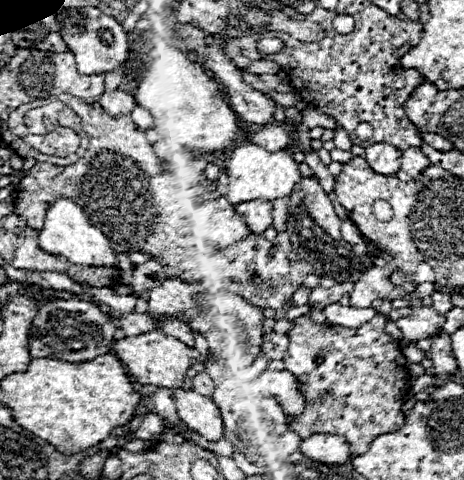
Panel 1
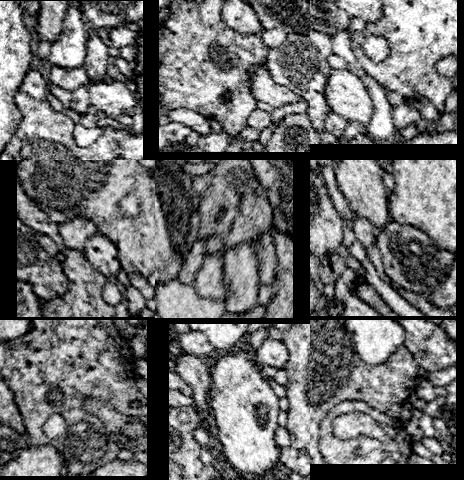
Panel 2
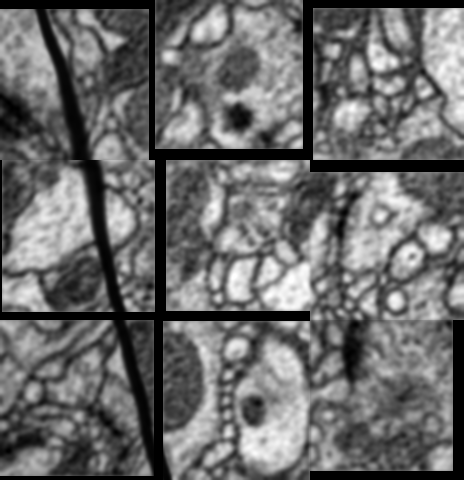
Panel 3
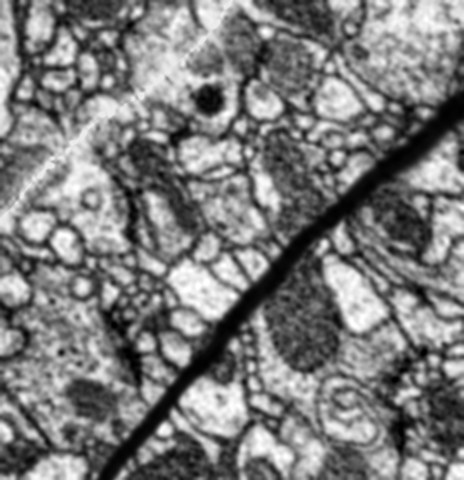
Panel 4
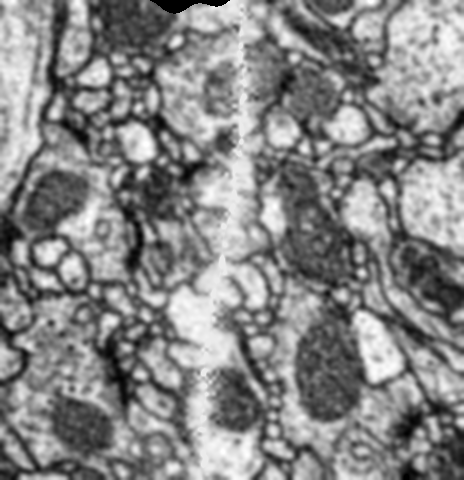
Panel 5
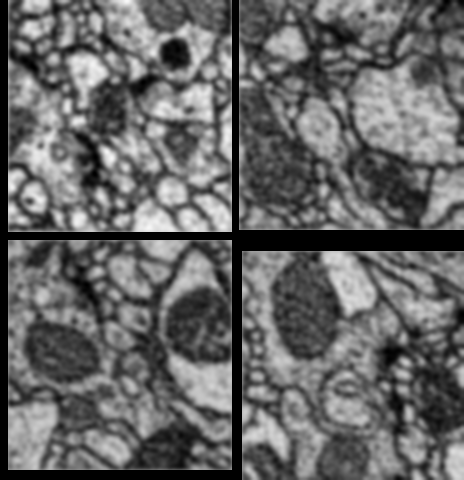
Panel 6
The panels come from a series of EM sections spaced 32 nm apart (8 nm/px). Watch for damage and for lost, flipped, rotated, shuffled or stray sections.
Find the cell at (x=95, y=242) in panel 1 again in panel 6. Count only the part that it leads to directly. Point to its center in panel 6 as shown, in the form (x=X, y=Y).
(x=351, y=280)

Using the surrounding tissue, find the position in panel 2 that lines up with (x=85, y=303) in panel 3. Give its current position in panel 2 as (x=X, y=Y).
(x=413, y=284)

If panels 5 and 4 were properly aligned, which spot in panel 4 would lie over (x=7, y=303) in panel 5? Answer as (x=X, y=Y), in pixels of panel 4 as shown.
(x=3, y=280)

